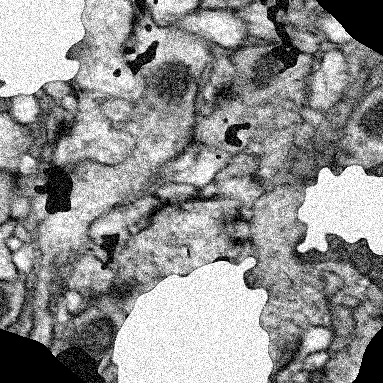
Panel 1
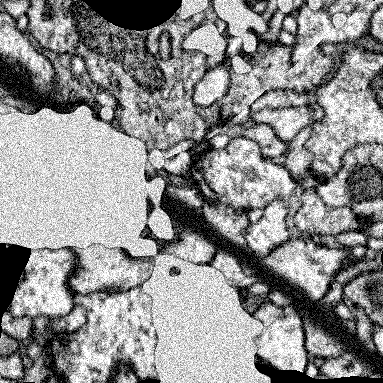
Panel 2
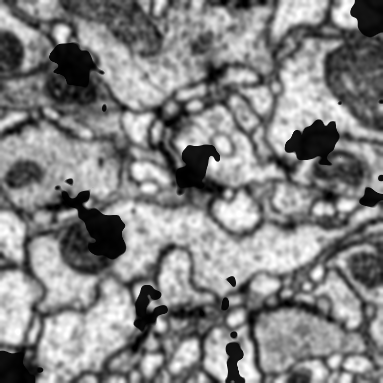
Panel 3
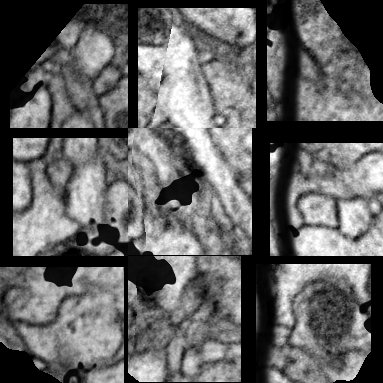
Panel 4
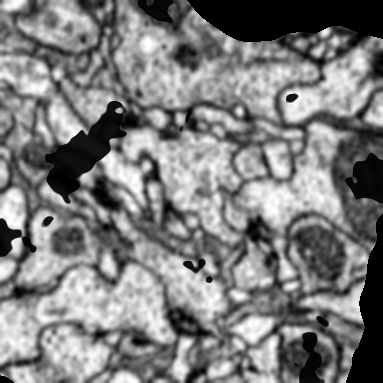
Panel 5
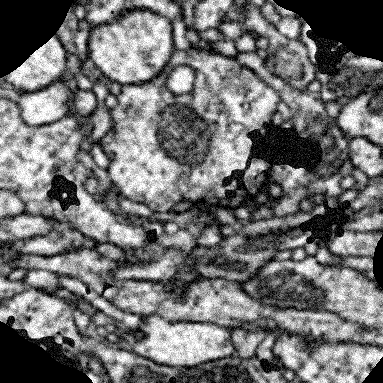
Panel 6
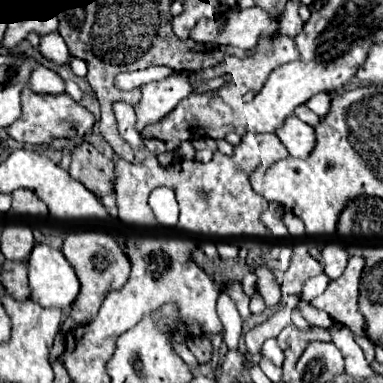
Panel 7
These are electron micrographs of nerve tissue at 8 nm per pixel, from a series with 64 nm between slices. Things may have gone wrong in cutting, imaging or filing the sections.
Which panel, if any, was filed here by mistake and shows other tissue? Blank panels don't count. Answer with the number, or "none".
6

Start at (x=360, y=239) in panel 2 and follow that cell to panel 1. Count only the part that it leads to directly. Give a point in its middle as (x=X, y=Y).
(x=71, y=300)

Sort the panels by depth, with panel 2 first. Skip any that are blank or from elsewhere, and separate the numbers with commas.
2, 3, 1, 5, 4, 7

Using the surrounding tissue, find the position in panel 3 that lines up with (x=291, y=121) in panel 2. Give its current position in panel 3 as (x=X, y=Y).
(x=258, y=99)

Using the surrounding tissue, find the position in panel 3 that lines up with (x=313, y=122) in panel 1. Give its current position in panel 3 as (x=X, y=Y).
(x=39, y=108)

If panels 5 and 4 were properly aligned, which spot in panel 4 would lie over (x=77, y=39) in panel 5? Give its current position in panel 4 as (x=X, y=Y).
(x=235, y=29)

